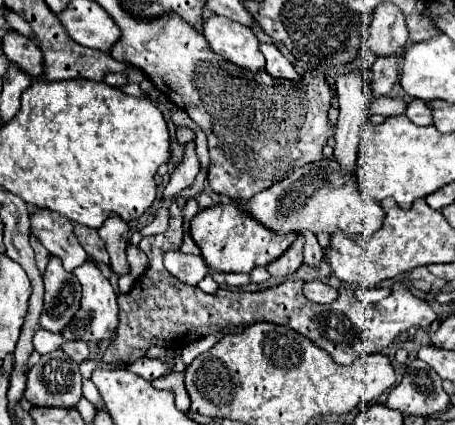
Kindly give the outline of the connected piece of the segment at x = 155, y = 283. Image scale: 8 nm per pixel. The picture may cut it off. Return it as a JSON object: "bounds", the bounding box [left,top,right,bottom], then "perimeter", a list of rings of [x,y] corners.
{"bounds":[103,197,437,367],"perimeter":[[[179,197],[169,207],[171,221],[165,233],[155,237],[143,237],[139,243],[139,249],[149,257],[149,267],[139,279],[135,279],[135,285],[129,293],[119,293],[121,319],[115,339],[103,355],[105,363],[119,363],[127,367],[137,359],[145,357],[145,351],[153,345],[167,349],[183,349],[191,341],[203,339],[227,327],[247,327],[257,321],[269,321],[295,329],[297,333],[311,339],[317,347],[325,349],[335,363],[349,365],[357,357],[383,351],[387,345],[393,343],[399,333],[411,327],[429,327],[437,319],[429,303],[415,297],[401,281],[393,283],[389,297],[375,305],[363,305],[357,299],[355,289],[347,287],[339,287],[339,297],[327,305],[313,303],[303,295],[305,281],[301,279],[289,279],[277,287],[269,287],[255,293],[237,293],[223,287],[219,287],[217,293],[205,293],[199,287],[185,285],[177,281],[163,267],[161,261],[163,253],[175,251],[183,243],[183,205],[185,199]]]}

